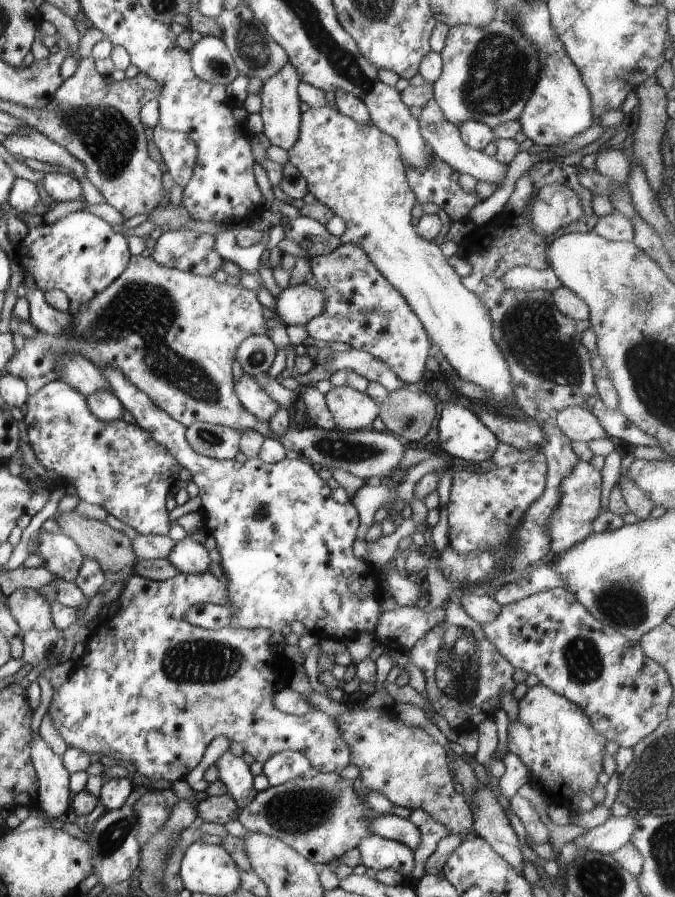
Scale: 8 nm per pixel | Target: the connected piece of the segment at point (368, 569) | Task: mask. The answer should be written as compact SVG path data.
M100 365L98 366L100 375L102 375L109 384L112 394L120 400L123 404L123 408L128 410L134 420L138 423L140 428L143 428L146 432L152 435L155 441L158 441L170 454L176 457L176 460L180 464L190 470L191 481L196 483L199 488L199 496L202 502L200 510L203 512L204 529L206 532L214 536L216 540L218 552L220 552L221 562L219 562L222 570L228 579L227 589L229 590L229 604L224 606L196 606L190 611L184 613L184 620L191 625L200 627L201 629L218 630L224 627L238 627L253 629L256 627L262 627L263 629L271 630L275 635L279 635L282 627L286 624L290 625L295 620L299 620L304 624L305 628L310 628L314 633L320 637L330 638L344 638L344 640L350 640L350 638L356 638L361 636L375 637L375 628L381 617L382 604L381 604L381 582L379 580L378 570L372 564L356 558L352 553L352 545L356 540L356 532L360 528L360 519L356 510L356 507L349 500L347 503L340 504L332 499L330 486L328 483L318 475L318 468L312 463L309 463L304 458L287 459L284 457L277 463L265 463L262 459L247 459L246 462L241 463L236 459L218 460L212 457L205 457L196 454L196 451L190 446L187 441L186 431L187 427L180 424L176 419L168 416L166 412L160 410L160 407L156 406L155 402L152 402L146 393L137 389L126 377L122 370L113 366Z

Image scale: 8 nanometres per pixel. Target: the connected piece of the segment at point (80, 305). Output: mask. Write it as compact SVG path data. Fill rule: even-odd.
M86 210L71 212L54 223L43 220L32 228L28 227L26 237L16 244L15 253L17 254L16 261L23 267L24 272L28 272L34 278L34 282L40 290L58 289L66 294L69 298L68 313L71 315L74 311L86 309L96 293L108 288L126 270L132 255L127 238L122 233L114 232L111 224Z

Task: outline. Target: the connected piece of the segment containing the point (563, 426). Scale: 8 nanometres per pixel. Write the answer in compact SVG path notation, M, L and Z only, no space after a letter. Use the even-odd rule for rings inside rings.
M566 407L557 414L557 425L573 442L574 440L596 440L608 437L600 421L592 411L580 407Z

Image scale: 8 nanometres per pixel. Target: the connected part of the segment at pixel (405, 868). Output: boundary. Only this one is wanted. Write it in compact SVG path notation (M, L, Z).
M370 835L357 846L363 858L363 865L374 870L394 870L404 878L415 867L414 851L405 844L382 838L378 835Z

